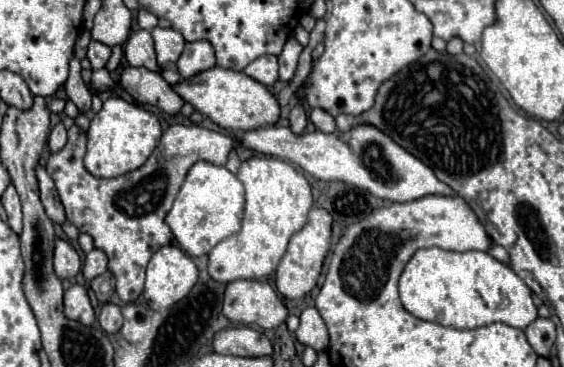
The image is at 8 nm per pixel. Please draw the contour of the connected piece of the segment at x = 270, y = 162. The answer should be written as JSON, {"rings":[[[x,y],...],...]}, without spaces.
{"rings":[[[250,157],[242,161],[236,175],[246,189],[242,229],[236,235],[220,241],[210,251],[208,259],[208,273],[220,283],[264,279],[274,273],[282,255],[286,253],[290,235],[302,229],[302,223],[306,223],[306,215],[314,203],[306,177],[278,157]]]}

